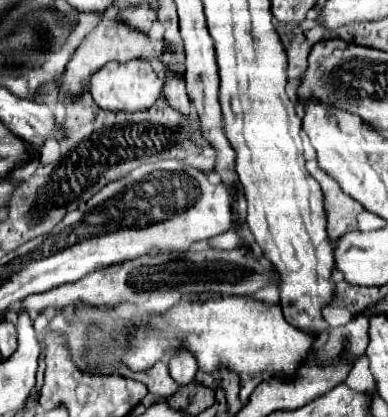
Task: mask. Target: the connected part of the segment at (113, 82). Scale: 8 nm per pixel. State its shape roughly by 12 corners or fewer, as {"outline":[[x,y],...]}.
{"outline":[[141,59],[91,77],[101,109],[145,111],[165,81]]}

